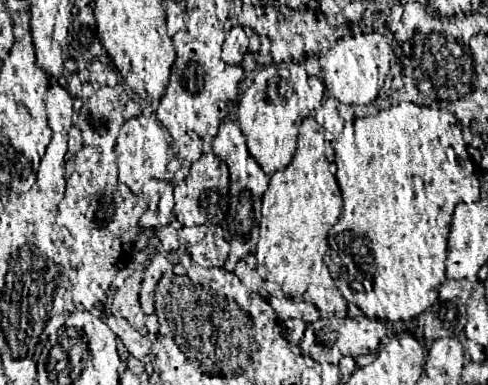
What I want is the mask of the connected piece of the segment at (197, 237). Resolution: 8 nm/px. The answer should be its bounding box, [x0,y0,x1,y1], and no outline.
[179,225,207,245]

